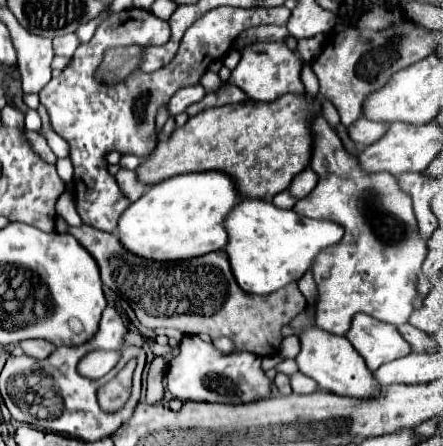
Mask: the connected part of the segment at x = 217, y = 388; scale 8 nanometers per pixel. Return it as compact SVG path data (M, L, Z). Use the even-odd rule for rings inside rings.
M187 335L179 343L179 353L175 355L167 371L167 391L181 401L213 401L243 405L265 399L271 395L273 381L261 369L261 357L251 353L231 353L223 355L213 345L201 343L195 335Z

